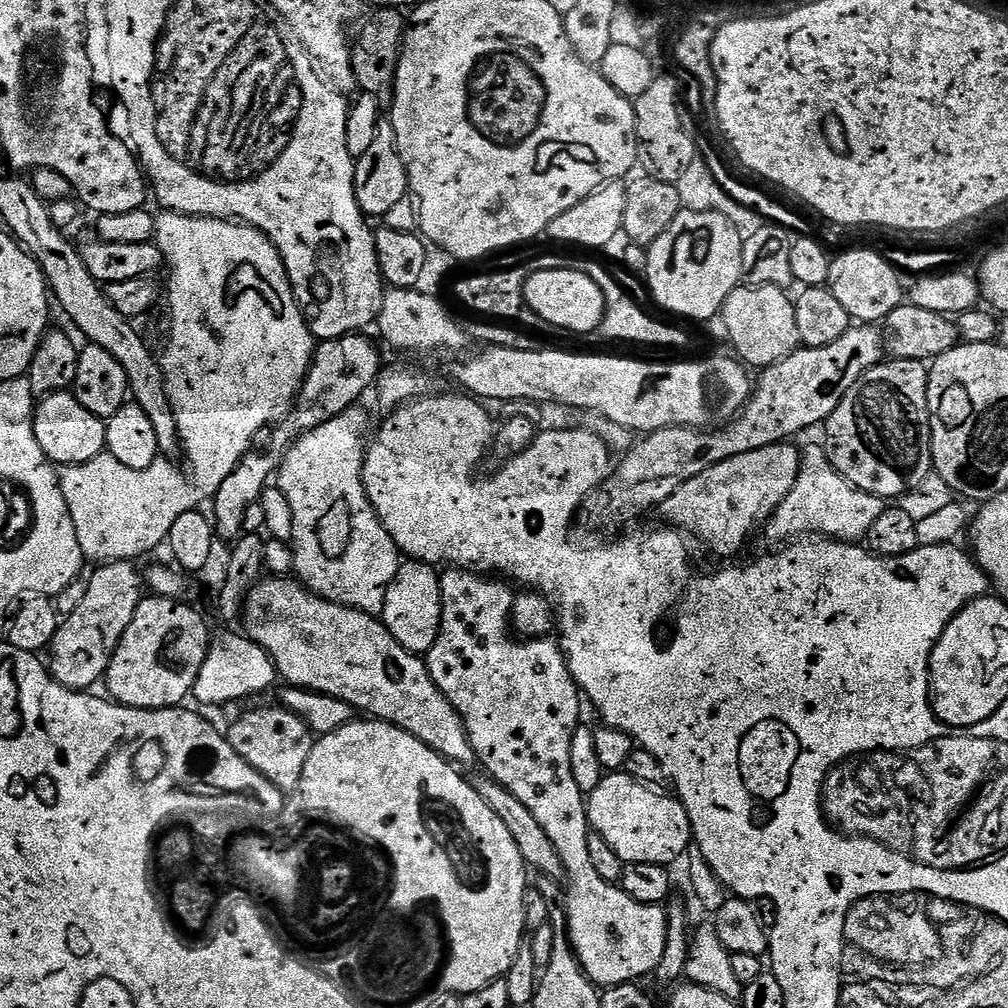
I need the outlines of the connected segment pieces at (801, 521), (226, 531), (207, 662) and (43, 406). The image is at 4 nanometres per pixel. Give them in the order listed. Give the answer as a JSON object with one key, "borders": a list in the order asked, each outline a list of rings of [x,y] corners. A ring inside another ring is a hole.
{"borders":[[[[819,443],[806,447],[800,453],[798,482],[794,490],[782,498],[775,512],[768,517],[768,536],[779,542],[792,542],[797,538],[827,538],[845,542],[860,542],[867,537],[870,526],[878,522],[884,512],[885,501],[874,494],[855,488],[830,462]]],[[[353,334],[351,336],[339,336],[333,340],[322,340],[316,345],[316,354],[312,357],[312,365],[308,368],[308,374],[304,379],[304,385],[300,388],[300,393],[296,395],[296,402],[291,412],[275,425],[276,433],[272,436],[272,445],[265,452],[249,451],[248,455],[240,459],[234,471],[227,476],[226,481],[222,482],[215,496],[212,498],[214,503],[214,530],[217,537],[235,541],[244,529],[246,510],[250,506],[260,503],[260,495],[264,493],[265,488],[269,487],[271,478],[282,464],[282,457],[287,453],[289,447],[296,443],[300,437],[304,436],[310,430],[330,422],[338,414],[342,414],[347,408],[357,407],[360,395],[368,387],[375,385],[382,375],[380,368],[380,352],[376,349],[376,344],[372,340],[367,340],[367,335]]],[[[215,631],[195,680],[192,696],[206,706],[220,706],[260,694],[277,680],[278,673],[273,660],[260,644],[243,633]]],[[[55,392],[43,397],[35,405],[32,429],[38,438],[38,446],[48,455],[49,460],[57,466],[90,462],[99,452],[106,448],[105,421],[90,414],[82,402],[71,392]]]]}

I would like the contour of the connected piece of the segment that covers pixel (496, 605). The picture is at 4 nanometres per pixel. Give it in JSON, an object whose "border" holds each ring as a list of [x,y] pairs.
{"border":[[[449,567],[441,575],[442,618],[440,619],[440,633],[434,642],[434,646],[426,654],[428,672],[434,678],[438,690],[442,690],[442,694],[446,694],[446,698],[452,703],[454,710],[458,710],[458,714],[468,731],[470,746],[474,746],[476,751],[479,767],[484,767],[481,769],[487,775],[498,781],[506,790],[510,790],[510,794],[514,794],[514,798],[518,798],[518,802],[522,802],[522,806],[526,806],[526,810],[530,810],[530,814],[534,814],[534,818],[541,824],[542,830],[546,830],[546,835],[550,838],[550,842],[554,842],[554,850],[558,850],[558,858],[562,858],[564,875],[567,880],[566,911],[568,914],[568,931],[566,935],[572,941],[572,949],[575,950],[576,957],[580,959],[580,965],[588,979],[604,990],[610,989],[616,984],[643,981],[643,976],[651,977],[656,971],[658,962],[662,962],[662,950],[666,950],[667,911],[658,904],[634,902],[634,898],[630,898],[630,894],[626,894],[619,884],[606,882],[606,878],[602,878],[602,874],[598,874],[598,870],[594,870],[594,862],[590,859],[590,842],[588,841],[590,825],[588,823],[586,793],[578,786],[578,782],[574,782],[574,770],[570,770],[570,742],[574,738],[577,728],[581,727],[582,724],[582,720],[580,720],[582,693],[570,674],[568,659],[564,656],[564,649],[560,647],[555,639],[526,640],[514,638],[513,633],[510,631],[514,592],[513,589],[510,590],[507,586],[509,587],[503,579],[493,578],[491,575],[481,574],[475,570]]]}

